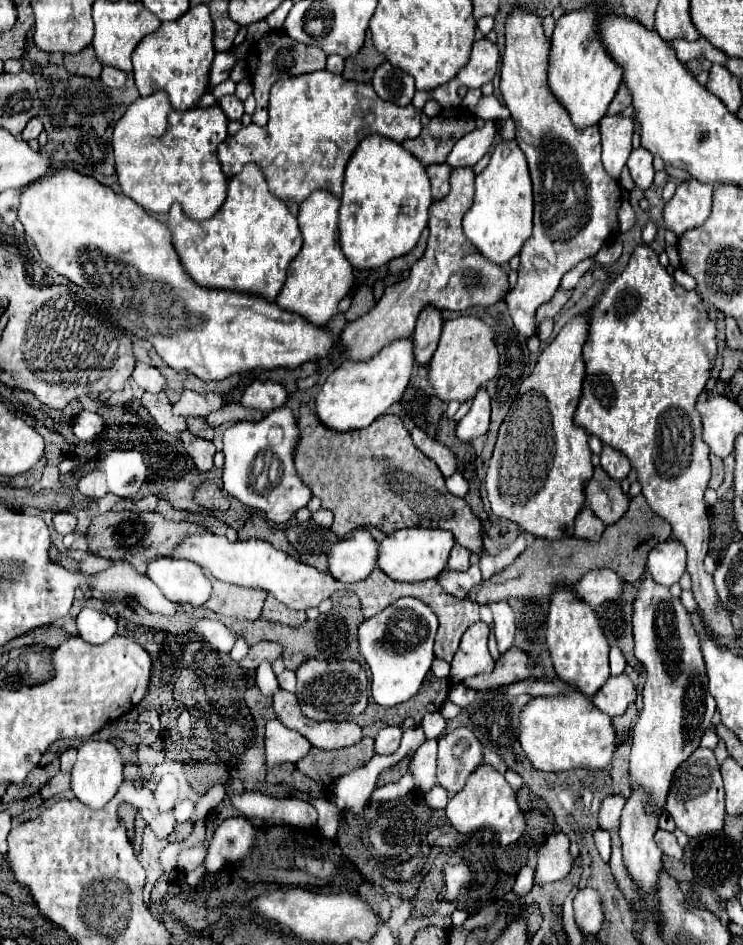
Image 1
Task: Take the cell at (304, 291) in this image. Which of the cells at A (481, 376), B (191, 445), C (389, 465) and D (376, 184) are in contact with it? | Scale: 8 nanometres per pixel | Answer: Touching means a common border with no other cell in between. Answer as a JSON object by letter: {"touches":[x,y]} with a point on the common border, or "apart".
{"A":"apart","B":"apart","C":"apart","D":{"touches":[339,237]}}

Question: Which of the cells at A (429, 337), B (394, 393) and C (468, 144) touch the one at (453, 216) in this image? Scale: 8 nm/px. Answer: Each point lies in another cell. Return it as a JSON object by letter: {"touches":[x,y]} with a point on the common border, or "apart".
{"A":{"touches":[420,313]},"B":{"touches":[373,354]},"C":{"touches":[462,166]}}

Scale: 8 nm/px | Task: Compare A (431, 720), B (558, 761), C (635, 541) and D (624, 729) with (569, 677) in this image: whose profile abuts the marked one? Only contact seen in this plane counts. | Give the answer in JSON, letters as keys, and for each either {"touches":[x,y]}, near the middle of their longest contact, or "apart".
{"A":"apart","B":{"touches":[584,693]},"C":{"touches":[560,585]},"D":"apart"}

